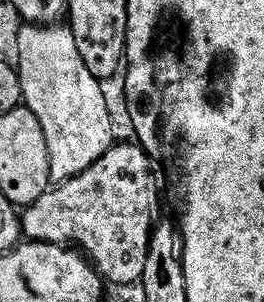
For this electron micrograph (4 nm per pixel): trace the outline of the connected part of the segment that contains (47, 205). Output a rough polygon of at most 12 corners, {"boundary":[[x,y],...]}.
{"boundary":[[116,143],[22,209],[24,237],[74,246],[108,285],[143,268],[152,158]]}

